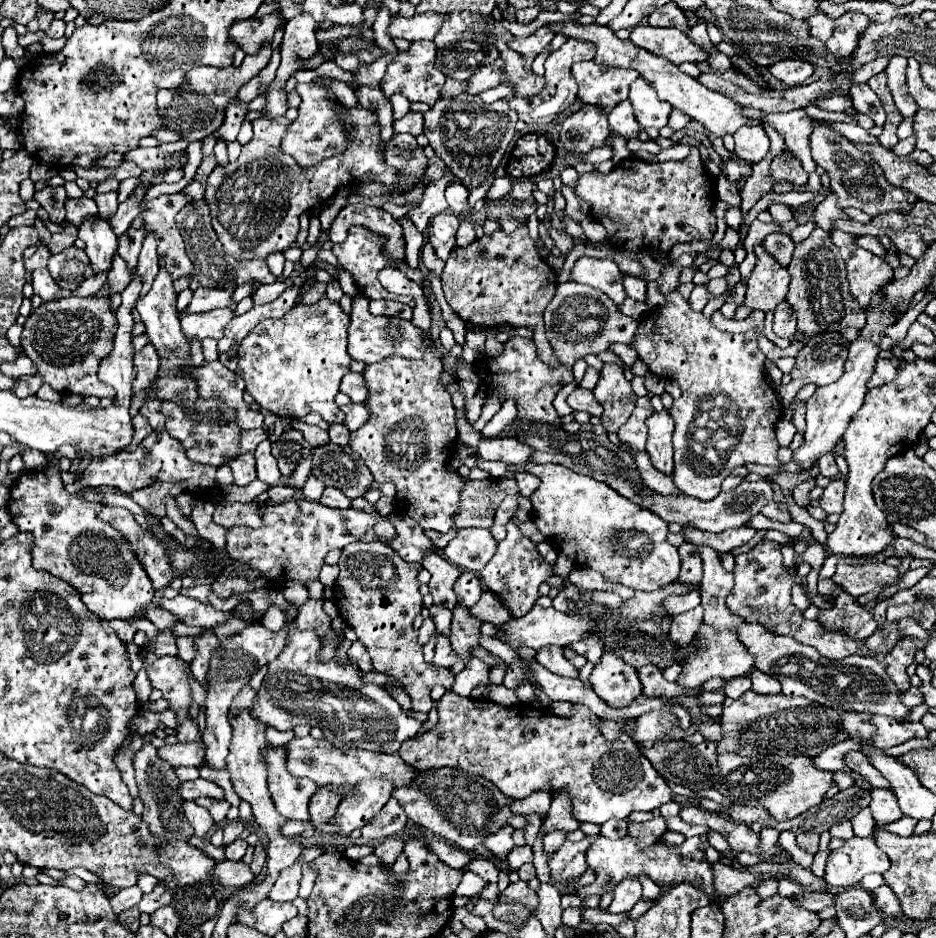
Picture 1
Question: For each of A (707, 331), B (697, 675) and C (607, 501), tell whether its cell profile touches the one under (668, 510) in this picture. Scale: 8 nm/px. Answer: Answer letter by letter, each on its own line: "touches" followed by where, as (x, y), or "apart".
A: touches (697, 497)
B: apart
C: touches (652, 513)

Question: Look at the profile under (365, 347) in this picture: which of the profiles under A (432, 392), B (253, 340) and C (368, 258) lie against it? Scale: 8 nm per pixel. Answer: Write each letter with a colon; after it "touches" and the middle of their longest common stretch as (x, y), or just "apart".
A: touches (398, 355)
B: touches (347, 338)
C: touches (364, 295)

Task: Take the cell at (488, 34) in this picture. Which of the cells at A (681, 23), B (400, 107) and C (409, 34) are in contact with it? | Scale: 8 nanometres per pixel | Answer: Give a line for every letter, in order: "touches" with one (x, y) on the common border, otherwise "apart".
A: apart
B: apart
C: touches (440, 27)

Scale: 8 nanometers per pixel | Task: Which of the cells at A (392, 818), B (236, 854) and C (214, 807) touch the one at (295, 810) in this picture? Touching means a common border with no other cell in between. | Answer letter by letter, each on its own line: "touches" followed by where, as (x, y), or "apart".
A: apart
B: apart
C: apart

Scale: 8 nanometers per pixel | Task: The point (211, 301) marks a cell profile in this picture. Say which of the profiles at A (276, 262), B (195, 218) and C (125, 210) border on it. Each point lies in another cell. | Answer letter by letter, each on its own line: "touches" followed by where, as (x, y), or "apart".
A: apart
B: touches (218, 287)
C: apart

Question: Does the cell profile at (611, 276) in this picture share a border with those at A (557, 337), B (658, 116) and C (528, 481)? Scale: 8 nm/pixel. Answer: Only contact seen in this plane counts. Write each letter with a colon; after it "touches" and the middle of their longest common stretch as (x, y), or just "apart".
A: touches (597, 290)
B: apart
C: apart

